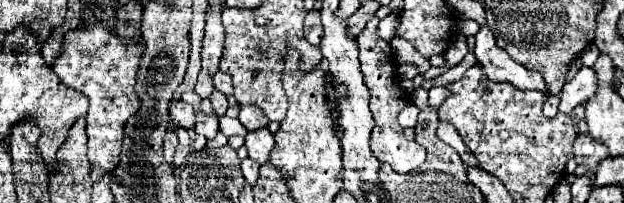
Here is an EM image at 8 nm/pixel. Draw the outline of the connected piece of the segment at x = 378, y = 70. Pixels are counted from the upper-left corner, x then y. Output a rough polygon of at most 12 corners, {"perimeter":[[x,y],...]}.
{"perimeter":[[377,18],[357,36],[371,92],[371,152],[395,172],[419,170],[425,148],[397,122],[407,104]]}

